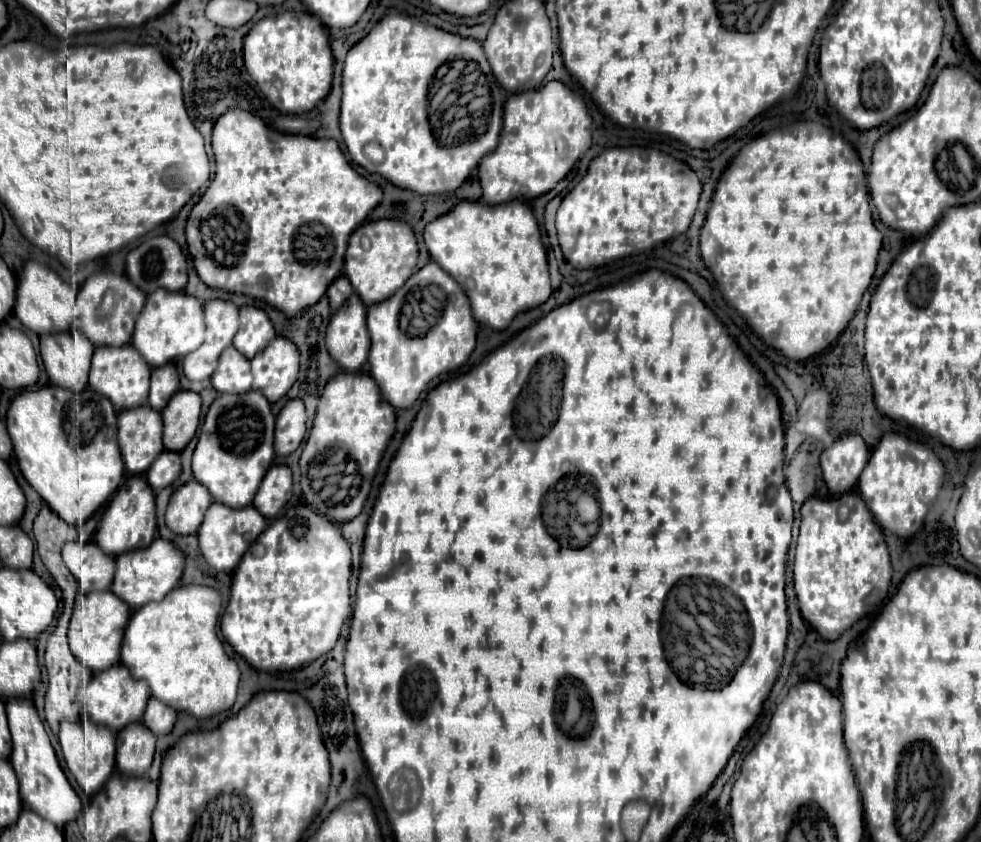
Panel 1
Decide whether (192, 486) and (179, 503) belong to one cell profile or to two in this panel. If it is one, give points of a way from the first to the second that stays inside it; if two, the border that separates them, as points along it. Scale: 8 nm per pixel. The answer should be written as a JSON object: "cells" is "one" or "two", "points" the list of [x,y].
{"cells":"one","points":[[183,495]]}

